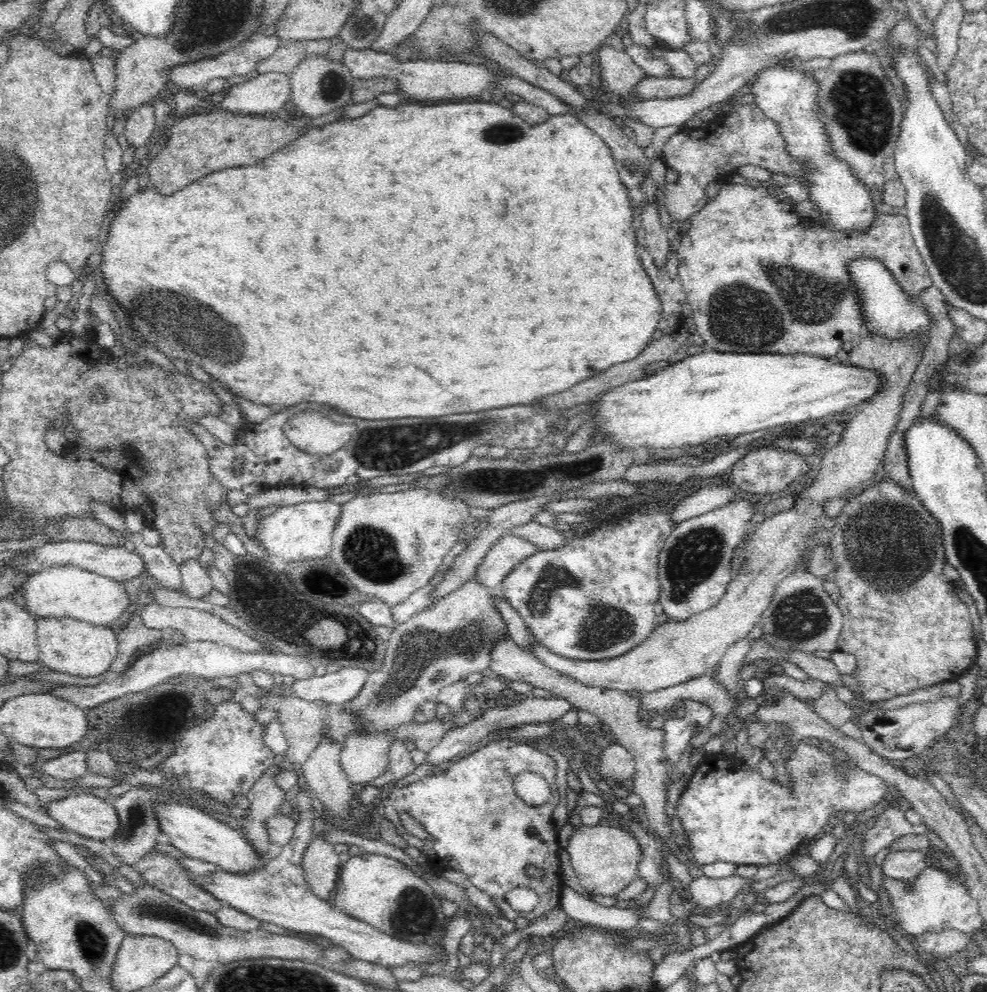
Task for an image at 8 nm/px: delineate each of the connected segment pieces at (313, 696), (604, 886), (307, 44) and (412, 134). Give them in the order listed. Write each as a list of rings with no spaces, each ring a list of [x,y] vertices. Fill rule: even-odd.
[[[340,667],[336,672],[298,679],[285,689],[307,702],[344,706],[357,698],[368,675],[368,670],[362,667]]]
[[[582,825],[573,832],[565,850],[580,884],[588,892],[614,897],[637,877],[641,859],[638,840],[620,827]]]
[[[331,39],[282,41],[274,54],[258,62],[256,71],[259,74],[280,72],[289,76],[302,60],[318,54],[327,54],[330,46],[332,46]]]
[[[420,102],[399,104],[395,107],[379,105],[370,110],[368,114],[352,120],[336,120],[321,127],[305,130],[302,136],[292,141],[292,144],[280,148],[266,160],[254,163],[254,166],[242,166],[242,168],[226,168],[212,172],[182,190],[164,196],[152,186],[147,189],[136,190],[128,200],[124,200],[124,206],[115,206],[115,218],[110,222],[108,238],[106,244],[102,244],[99,252],[104,252],[101,256],[101,263],[95,268],[92,277],[95,281],[94,293],[103,293],[110,307],[120,324],[118,332],[119,340],[123,347],[130,349],[131,354],[126,352],[127,364],[134,366],[143,362],[146,358],[141,350],[146,343],[152,343],[156,349],[160,349],[170,360],[180,358],[199,364],[210,376],[213,376],[225,386],[226,390],[238,394],[241,398],[251,400],[254,404],[267,406],[291,407],[300,402],[320,402],[320,404],[332,404],[336,406],[342,414],[354,416],[356,420],[394,420],[396,418],[437,418],[448,416],[449,414],[462,414],[470,410],[490,410],[494,408],[504,408],[506,406],[516,406],[516,404],[533,404],[540,396],[550,396],[570,388],[574,384],[580,384],[582,380],[600,374],[608,370],[612,364],[622,363],[624,360],[634,360],[638,358],[640,350],[648,348],[652,342],[652,336],[656,332],[656,324],[662,314],[662,303],[660,297],[654,292],[654,285],[650,281],[650,276],[646,274],[646,269],[642,270],[642,261],[636,256],[636,230],[633,226],[634,215],[632,202],[629,197],[629,189],[622,182],[617,171],[613,152],[610,147],[598,136],[590,127],[581,123],[576,115],[560,114],[560,116],[550,116],[546,122],[531,125],[524,122],[523,118],[516,115],[511,109],[507,109],[498,103],[487,102],[466,102],[466,104],[440,104],[423,106]]]

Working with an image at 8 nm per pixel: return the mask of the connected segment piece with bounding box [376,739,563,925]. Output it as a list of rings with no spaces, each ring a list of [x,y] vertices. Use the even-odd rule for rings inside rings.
[[[500,739],[492,741],[486,746],[469,754],[445,767],[443,772],[434,772],[430,776],[422,777],[416,782],[406,784],[404,787],[396,787],[388,798],[378,803],[376,810],[382,818],[393,822],[398,834],[404,838],[408,846],[414,846],[427,856],[426,866],[433,873],[439,874],[445,870],[460,870],[468,877],[468,880],[476,888],[486,892],[500,909],[505,919],[515,922],[518,918],[526,918],[530,925],[534,925],[541,917],[552,913],[561,905],[562,880],[561,869],[558,863],[558,842],[556,828],[554,828],[554,808],[559,803],[558,785],[556,785],[556,762],[552,756],[537,750],[526,742],[515,742],[514,739]],[[520,772],[537,772],[548,782],[552,796],[548,802],[540,806],[526,804],[516,794],[514,778]],[[398,812],[408,812],[418,820],[430,834],[426,840],[409,834],[398,817]],[[533,866],[535,872],[532,877],[528,875],[526,868]],[[516,887],[530,887],[538,893],[539,904],[532,912],[518,912],[510,907],[507,902],[507,894]]]

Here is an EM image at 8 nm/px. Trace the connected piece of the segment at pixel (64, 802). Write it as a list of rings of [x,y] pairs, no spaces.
[[[87,792],[68,794],[45,806],[48,816],[66,829],[95,840],[109,841],[121,827],[115,807]]]

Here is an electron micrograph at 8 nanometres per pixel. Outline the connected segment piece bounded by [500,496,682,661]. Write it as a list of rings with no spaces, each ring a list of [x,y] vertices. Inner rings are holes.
[[[672,496],[670,500],[664,500],[664,502],[655,499],[652,500],[652,502],[644,502],[644,504],[640,504],[640,506],[636,506],[636,508],[632,508],[631,510],[628,509],[623,512],[603,514],[601,515],[602,524],[592,529],[591,532],[586,533],[582,538],[575,537],[568,539],[557,549],[538,549],[538,552],[532,554],[532,556],[524,558],[501,582],[500,587],[503,598],[505,598],[505,600],[510,603],[510,606],[524,619],[528,630],[533,634],[536,641],[554,654],[579,661],[599,661],[626,654],[626,652],[632,650],[641,642],[644,642],[655,629],[654,614],[658,612],[654,612],[654,604],[656,604],[658,598],[660,598],[658,550],[662,550],[664,540],[666,540],[667,536],[678,526],[678,523],[672,519],[672,512],[674,512],[674,507],[679,504],[680,500],[682,499],[678,499],[677,496]]]

